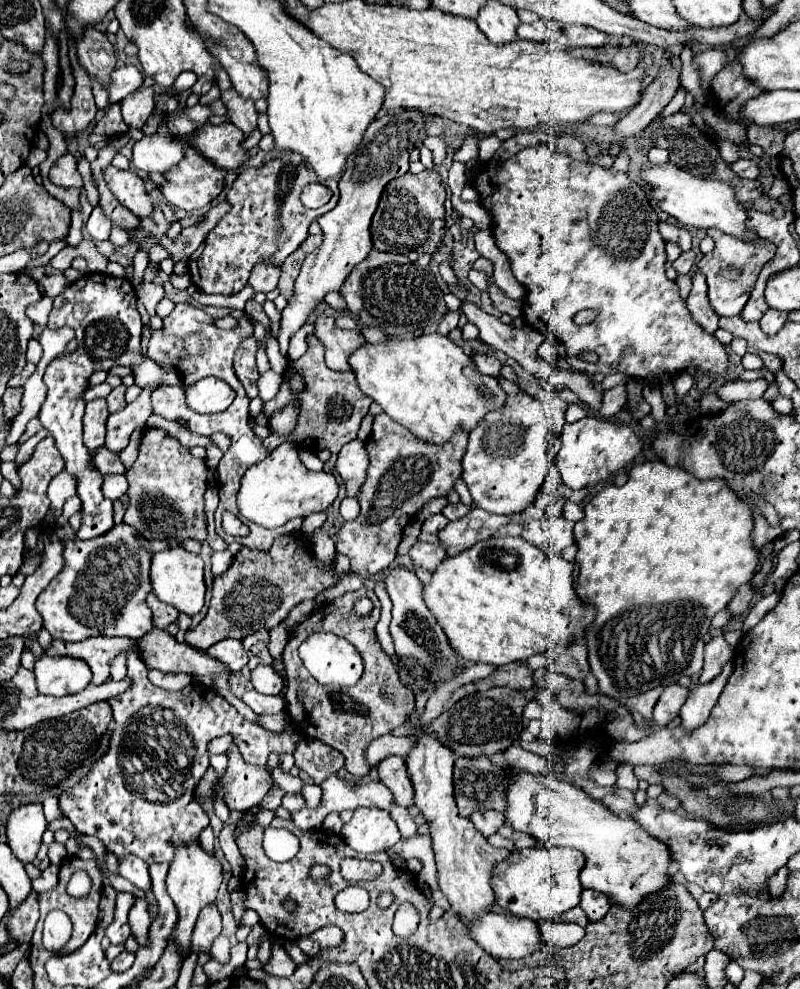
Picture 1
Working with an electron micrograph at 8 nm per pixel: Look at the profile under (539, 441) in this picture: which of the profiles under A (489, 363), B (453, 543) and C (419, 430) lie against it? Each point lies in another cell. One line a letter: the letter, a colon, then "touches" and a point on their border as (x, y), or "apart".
A: apart
B: touches (492, 512)
C: touches (487, 414)

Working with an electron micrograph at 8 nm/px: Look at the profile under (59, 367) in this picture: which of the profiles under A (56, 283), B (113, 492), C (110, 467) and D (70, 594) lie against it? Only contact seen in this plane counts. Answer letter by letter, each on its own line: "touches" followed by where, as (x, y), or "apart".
A: touches (61, 292)
B: touches (103, 492)
C: touches (95, 466)
D: touches (96, 535)

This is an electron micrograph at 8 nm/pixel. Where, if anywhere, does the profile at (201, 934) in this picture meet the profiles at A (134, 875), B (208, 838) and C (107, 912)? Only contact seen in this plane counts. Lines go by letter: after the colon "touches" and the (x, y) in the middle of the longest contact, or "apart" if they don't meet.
A: apart
B: apart
C: apart

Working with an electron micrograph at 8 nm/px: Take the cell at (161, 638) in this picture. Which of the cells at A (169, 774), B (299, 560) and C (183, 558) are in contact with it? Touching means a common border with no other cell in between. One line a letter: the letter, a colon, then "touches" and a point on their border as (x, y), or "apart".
A: touches (142, 659)
B: touches (193, 646)
C: apart

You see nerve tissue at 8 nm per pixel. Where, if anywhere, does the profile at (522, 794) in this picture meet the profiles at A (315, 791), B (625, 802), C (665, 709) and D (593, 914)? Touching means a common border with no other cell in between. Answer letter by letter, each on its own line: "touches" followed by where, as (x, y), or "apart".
A: apart
B: touches (613, 811)
C: apart
D: touches (599, 893)

